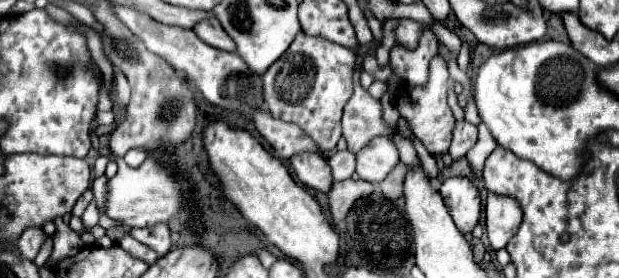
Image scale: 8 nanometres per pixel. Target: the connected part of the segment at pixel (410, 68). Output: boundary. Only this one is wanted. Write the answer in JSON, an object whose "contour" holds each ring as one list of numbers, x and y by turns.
{"contour":[[424,32,416,50,396,46,390,50,390,66,394,74,404,82,416,86,428,84,428,68,432,58,438,54,438,40,432,32]]}

